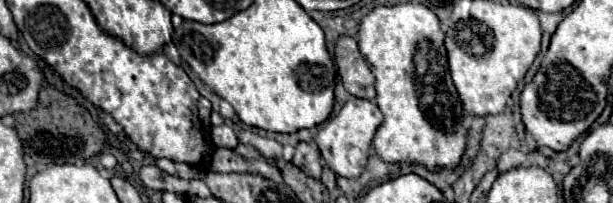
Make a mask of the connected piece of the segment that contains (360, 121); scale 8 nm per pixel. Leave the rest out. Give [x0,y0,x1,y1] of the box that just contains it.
[314,97,382,179]

